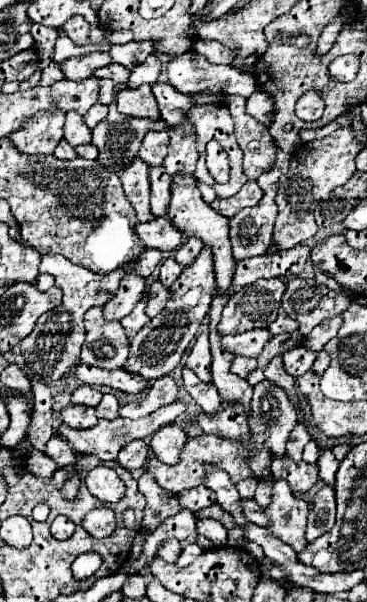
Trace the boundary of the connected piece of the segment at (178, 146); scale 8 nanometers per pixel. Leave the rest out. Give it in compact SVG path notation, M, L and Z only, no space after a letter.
M175 129L169 143L169 153L165 157L163 167L171 177L175 175L193 175L195 163L197 163L197 149L195 149L195 135L183 135L179 129Z

